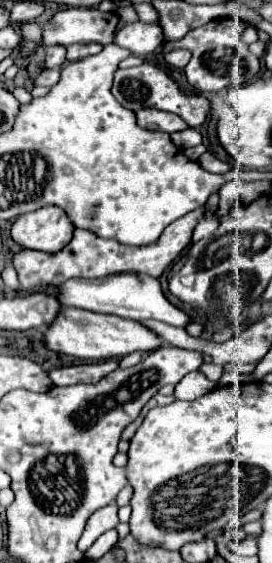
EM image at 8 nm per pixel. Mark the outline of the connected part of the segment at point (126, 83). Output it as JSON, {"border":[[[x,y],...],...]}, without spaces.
{"border":[[[142,63],[140,67],[120,69],[120,73],[114,73],[112,95],[114,95],[114,99],[120,101],[122,107],[126,107],[130,111],[154,107],[154,109],[176,113],[188,123],[188,127],[200,127],[206,121],[206,115],[210,111],[210,101],[204,95],[198,95],[198,93],[186,95],[162,69],[158,69],[152,63]]]}

